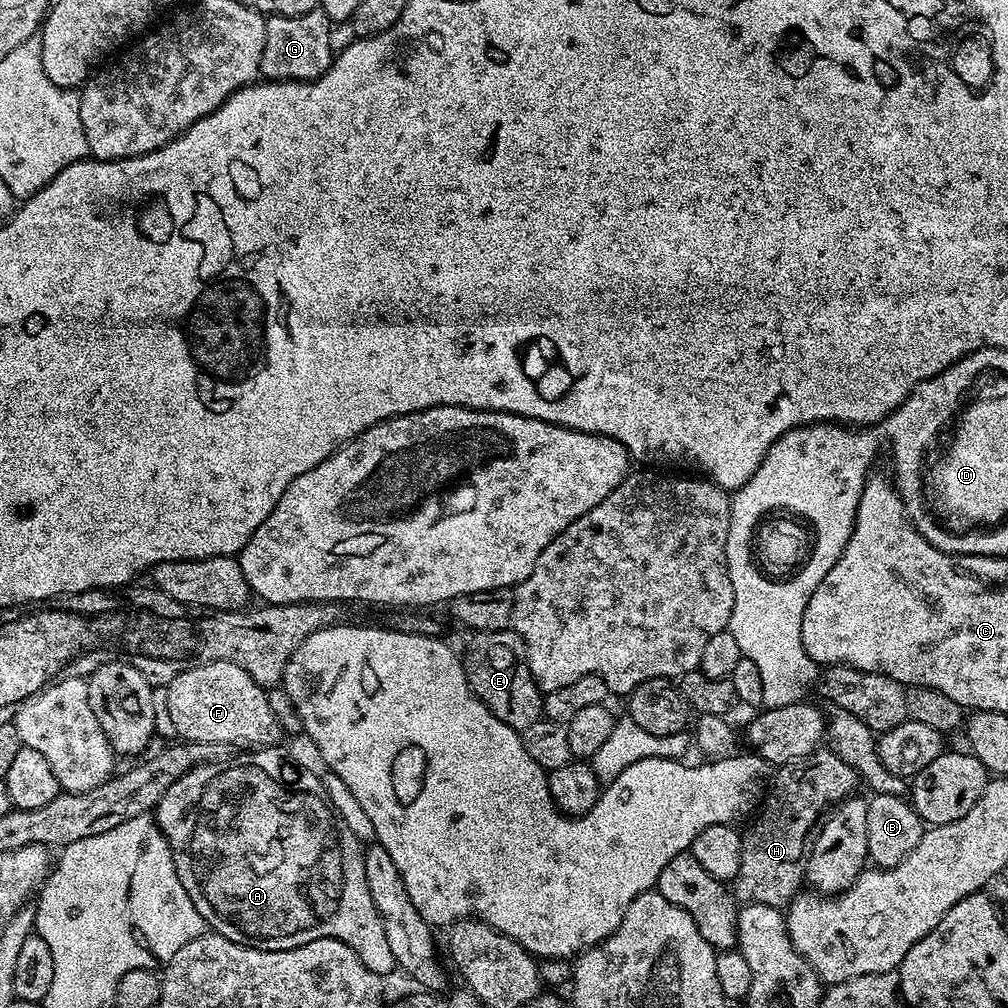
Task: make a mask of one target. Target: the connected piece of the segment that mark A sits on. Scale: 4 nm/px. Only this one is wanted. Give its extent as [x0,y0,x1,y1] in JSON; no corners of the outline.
[154,746,397,978]

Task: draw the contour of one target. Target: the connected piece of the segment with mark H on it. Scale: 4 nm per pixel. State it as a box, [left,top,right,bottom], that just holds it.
[734,750,856,909]

